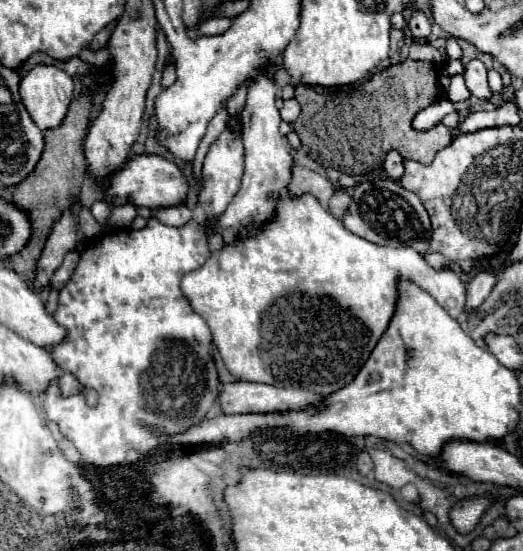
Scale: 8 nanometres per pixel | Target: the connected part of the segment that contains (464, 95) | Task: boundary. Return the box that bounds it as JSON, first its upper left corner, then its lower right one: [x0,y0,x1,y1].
[448,75,470,103]

